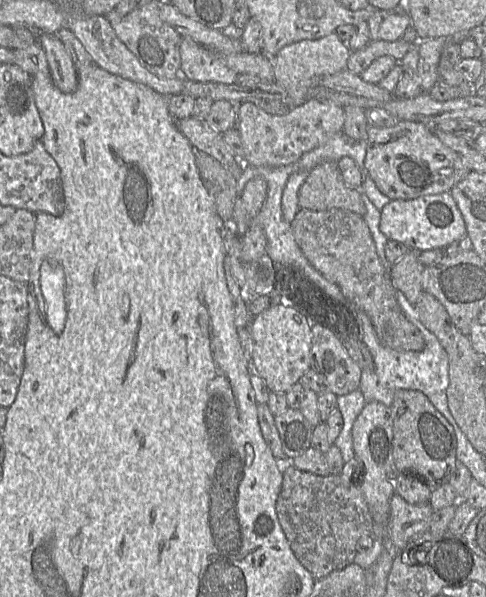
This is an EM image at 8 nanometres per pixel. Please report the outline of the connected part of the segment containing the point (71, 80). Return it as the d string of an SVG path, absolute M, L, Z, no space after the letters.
M37 33L37 39L44 49L53 84L64 93L77 88L77 72L71 57L56 34Z

